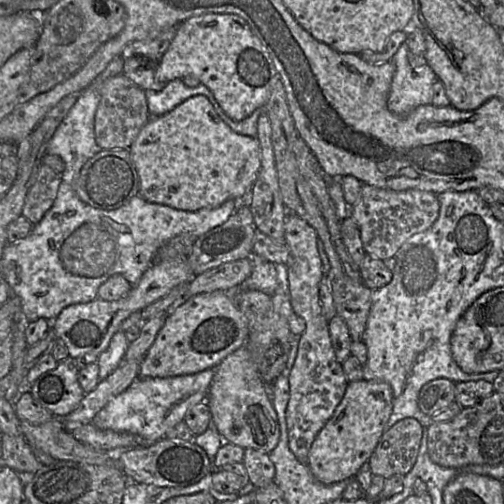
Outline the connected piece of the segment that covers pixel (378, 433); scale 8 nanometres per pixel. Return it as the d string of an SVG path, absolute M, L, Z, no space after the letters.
M365 379L348 382L342 400L309 450L307 466L313 476L325 485L355 477L382 437L392 407L393 392L387 382Z

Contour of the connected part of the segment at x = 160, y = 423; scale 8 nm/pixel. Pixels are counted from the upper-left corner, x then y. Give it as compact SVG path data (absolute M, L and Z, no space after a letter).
M206 369L196 374L167 378L137 378L122 393L116 395L94 416L91 423L101 430L128 432L138 436L145 444L153 444L165 438L166 432L182 422L188 410L205 401L214 369Z

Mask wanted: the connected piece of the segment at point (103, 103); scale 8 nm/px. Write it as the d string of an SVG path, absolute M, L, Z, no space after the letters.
M122 73L109 77L101 86L101 98L94 119L94 134L102 150L129 149L141 128L151 117L143 89Z

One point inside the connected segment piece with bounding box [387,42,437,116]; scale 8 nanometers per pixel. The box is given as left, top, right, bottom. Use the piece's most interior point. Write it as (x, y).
(411, 87)

